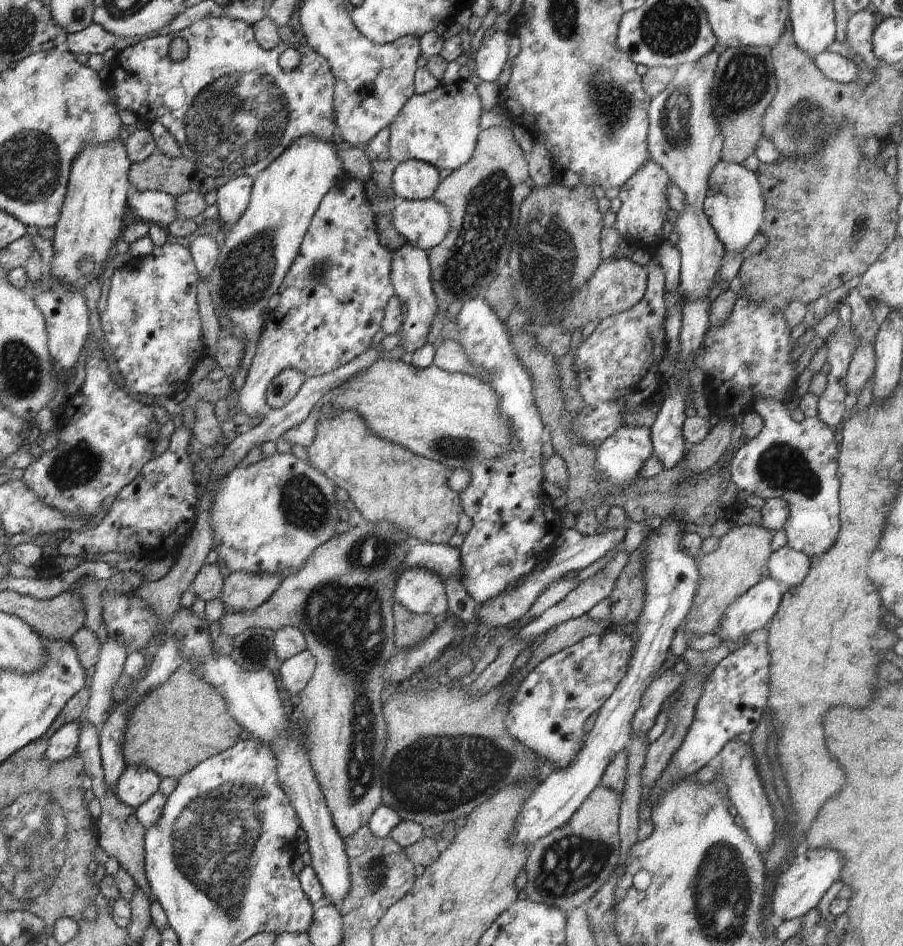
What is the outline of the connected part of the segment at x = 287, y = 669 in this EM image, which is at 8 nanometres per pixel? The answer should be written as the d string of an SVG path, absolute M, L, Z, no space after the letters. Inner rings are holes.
M307 649L289 660L282 661L279 679L284 690L290 694L299 694L312 678L315 667L314 656Z

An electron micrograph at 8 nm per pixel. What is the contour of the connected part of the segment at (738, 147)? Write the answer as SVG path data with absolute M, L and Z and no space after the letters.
M736 46L726 48L719 56L710 90L710 106L722 136L721 161L742 164L755 154L761 140L762 116L776 94L777 80L772 64L771 48L766 47Z

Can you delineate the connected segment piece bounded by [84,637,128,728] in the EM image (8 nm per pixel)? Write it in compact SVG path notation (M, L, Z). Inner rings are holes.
M108 637L102 644L98 663L94 666L94 676L90 684L90 695L84 717L97 728L106 723L106 710L112 704L112 688L116 680L124 673L124 662L128 657L122 640Z

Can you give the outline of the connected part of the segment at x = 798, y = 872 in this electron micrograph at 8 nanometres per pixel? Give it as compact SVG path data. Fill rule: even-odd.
M822 847L812 850L802 848L776 879L770 898L772 916L782 918L783 922L790 921L818 907L818 903L830 886L840 879L842 868L844 868L844 860L840 852Z

